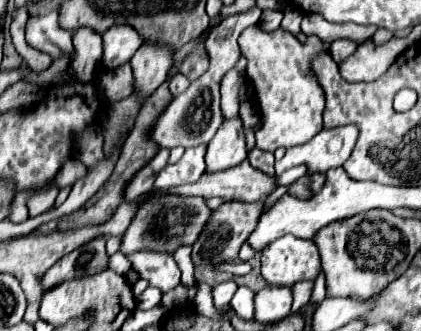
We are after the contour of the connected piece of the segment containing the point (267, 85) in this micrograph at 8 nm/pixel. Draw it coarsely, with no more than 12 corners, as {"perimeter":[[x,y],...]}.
{"perimeter":[[252,25],[244,73],[262,113],[256,147],[276,151],[322,129],[318,37]]}

